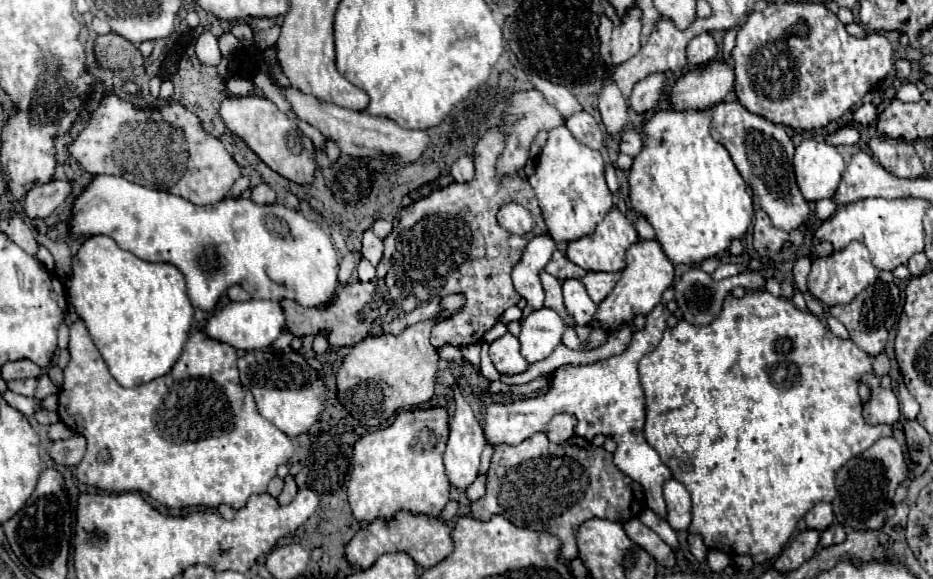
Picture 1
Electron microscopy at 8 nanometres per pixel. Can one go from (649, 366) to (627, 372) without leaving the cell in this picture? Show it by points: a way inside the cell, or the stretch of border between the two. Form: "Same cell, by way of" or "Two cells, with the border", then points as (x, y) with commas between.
Two cells, with the border (667, 327), (656, 349), (653, 352), (648, 352), (640, 360), (638, 366), (645, 394), (644, 432), (648, 444), (654, 448)

